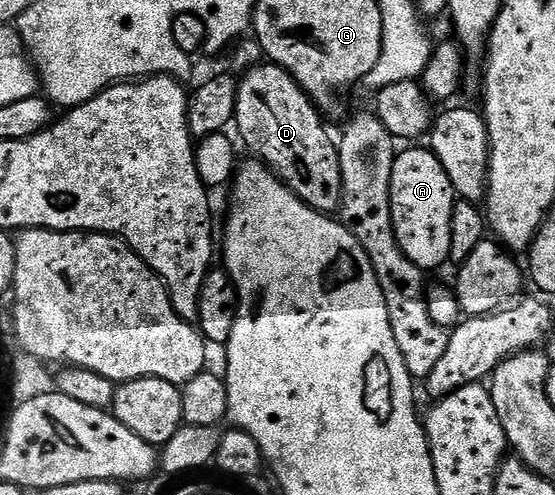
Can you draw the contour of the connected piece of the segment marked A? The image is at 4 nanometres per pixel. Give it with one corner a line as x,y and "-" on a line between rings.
408,146
397,155
393,164
392,181
389,183
392,203
393,230
406,258
414,266
429,270
445,263
450,254
450,218
458,202
442,162
427,147

